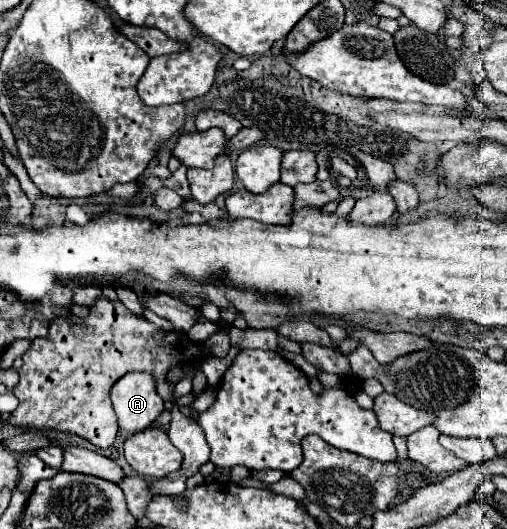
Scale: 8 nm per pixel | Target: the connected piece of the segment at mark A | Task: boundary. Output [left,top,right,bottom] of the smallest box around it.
[112,372,164,434]

